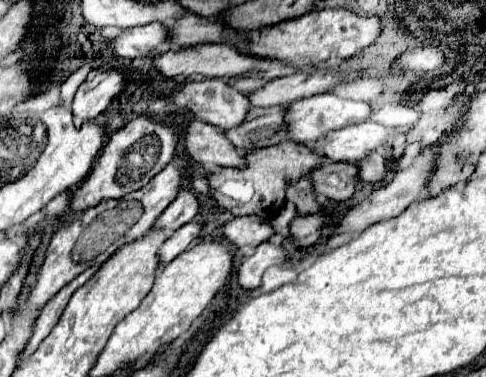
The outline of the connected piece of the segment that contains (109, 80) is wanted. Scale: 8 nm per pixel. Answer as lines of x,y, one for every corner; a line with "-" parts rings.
97,71
93,75
87,75
87,79
79,85
71,105
73,125
79,129
83,123
93,121
99,113
107,109
107,105
123,89
123,85
125,85
123,73

